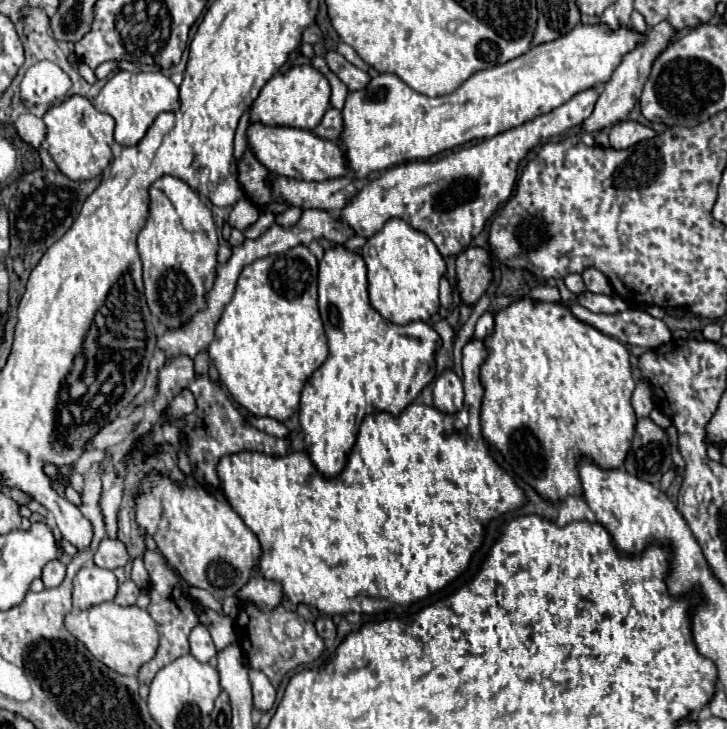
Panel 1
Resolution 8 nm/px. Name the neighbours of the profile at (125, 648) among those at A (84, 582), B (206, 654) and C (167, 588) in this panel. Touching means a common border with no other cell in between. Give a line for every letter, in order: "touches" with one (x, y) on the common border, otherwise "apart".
A: touches (93, 605)
B: apart
C: touches (158, 640)

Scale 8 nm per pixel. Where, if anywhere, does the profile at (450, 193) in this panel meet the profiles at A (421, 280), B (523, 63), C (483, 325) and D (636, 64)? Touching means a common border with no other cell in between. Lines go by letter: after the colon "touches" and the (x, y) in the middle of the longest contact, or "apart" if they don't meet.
A: touches (413, 228)
B: touches (542, 114)
C: apart
D: touches (593, 107)

